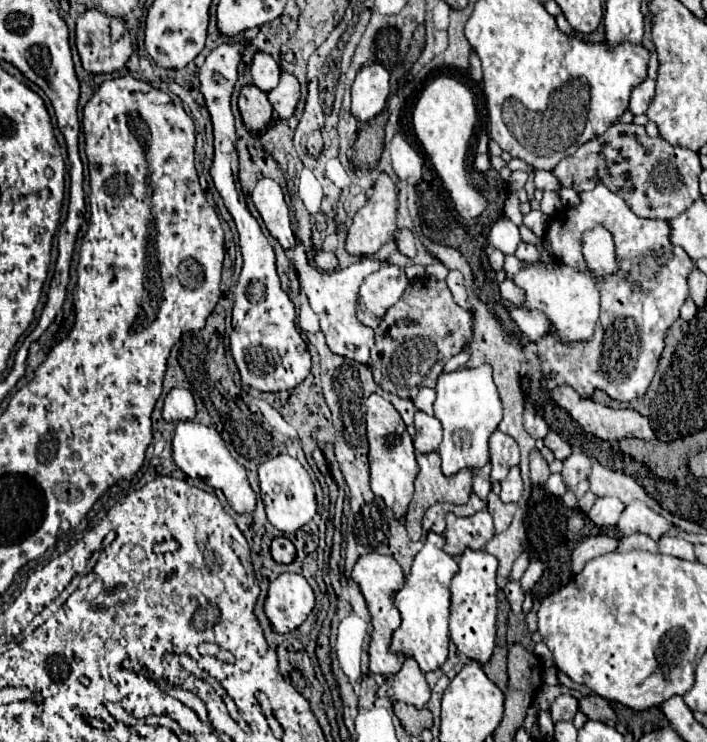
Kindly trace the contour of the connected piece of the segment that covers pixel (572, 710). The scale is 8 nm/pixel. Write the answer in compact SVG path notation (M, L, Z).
M562 694L558 696L552 706L550 706L550 714L552 714L552 720L554 722L560 722L560 720L574 720L574 714L578 712L578 700L570 694Z

